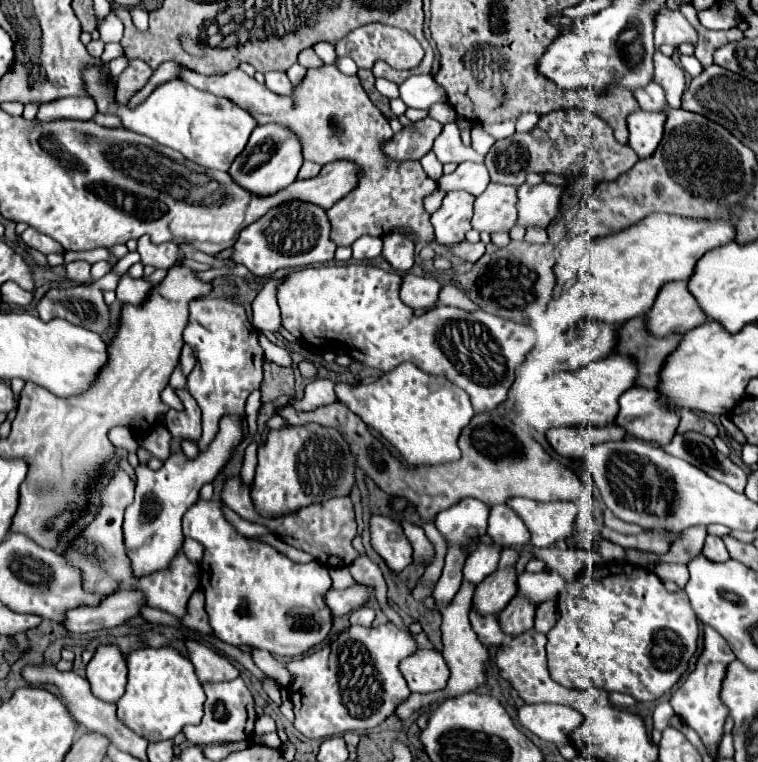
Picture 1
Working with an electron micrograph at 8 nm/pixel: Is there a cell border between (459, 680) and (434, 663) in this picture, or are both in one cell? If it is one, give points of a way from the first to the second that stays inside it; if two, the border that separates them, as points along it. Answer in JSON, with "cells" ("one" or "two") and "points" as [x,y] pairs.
{"cells":"two","points":[[411,693],[431,694],[434,692],[439,692],[447,686],[450,677],[450,671],[447,662],[444,660],[444,657],[442,656],[442,653]]}

